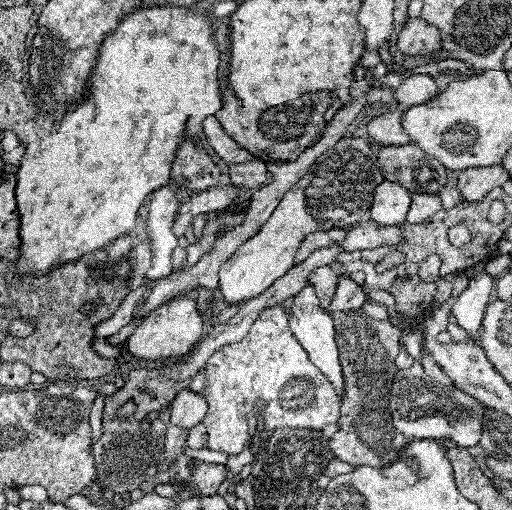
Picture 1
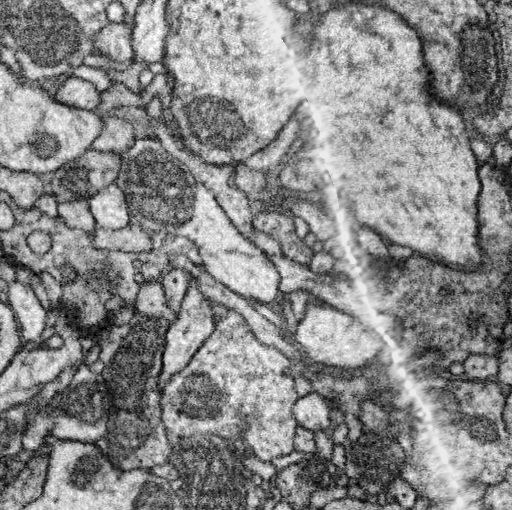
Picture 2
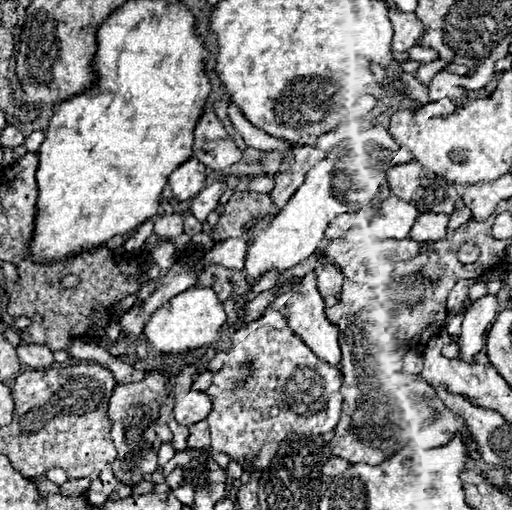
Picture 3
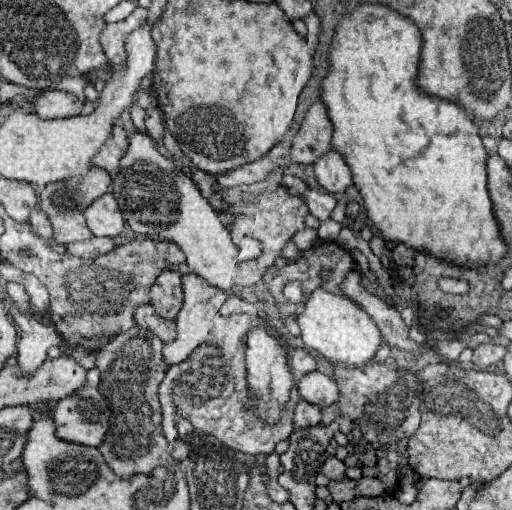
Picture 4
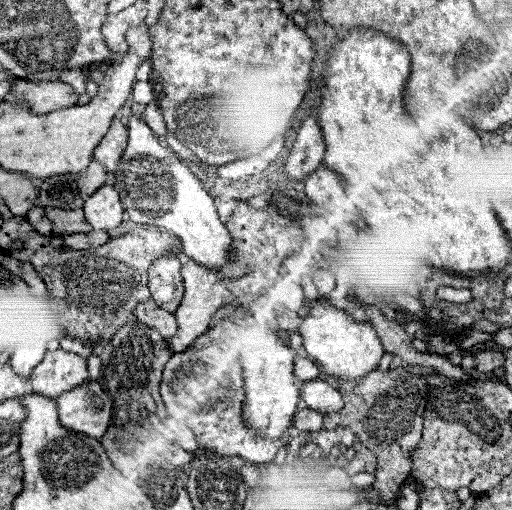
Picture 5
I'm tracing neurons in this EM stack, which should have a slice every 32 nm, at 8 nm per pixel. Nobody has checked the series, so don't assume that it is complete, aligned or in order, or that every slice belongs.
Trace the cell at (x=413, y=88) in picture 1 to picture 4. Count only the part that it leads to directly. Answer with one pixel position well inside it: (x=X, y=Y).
(x=53, y=104)

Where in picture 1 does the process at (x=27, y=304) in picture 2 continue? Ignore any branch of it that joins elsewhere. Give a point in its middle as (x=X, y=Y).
(x=468, y=310)

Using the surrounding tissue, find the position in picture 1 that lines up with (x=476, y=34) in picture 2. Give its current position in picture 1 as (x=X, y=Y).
(x=48, y=38)

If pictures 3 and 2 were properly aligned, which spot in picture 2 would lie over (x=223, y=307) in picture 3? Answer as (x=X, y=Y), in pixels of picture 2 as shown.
(x=297, y=328)

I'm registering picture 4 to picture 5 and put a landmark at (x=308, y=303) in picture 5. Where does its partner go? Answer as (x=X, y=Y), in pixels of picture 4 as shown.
(x=308, y=296)

